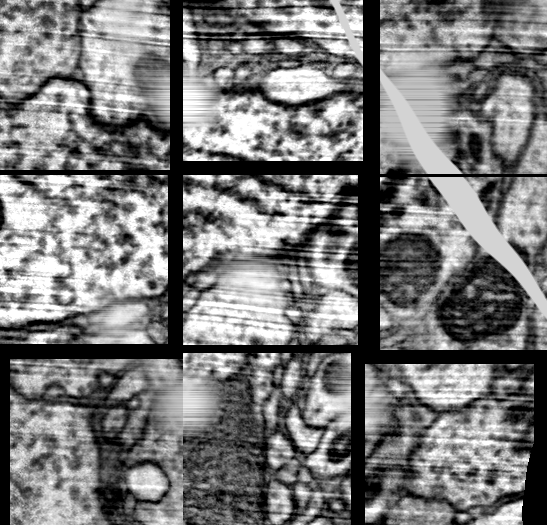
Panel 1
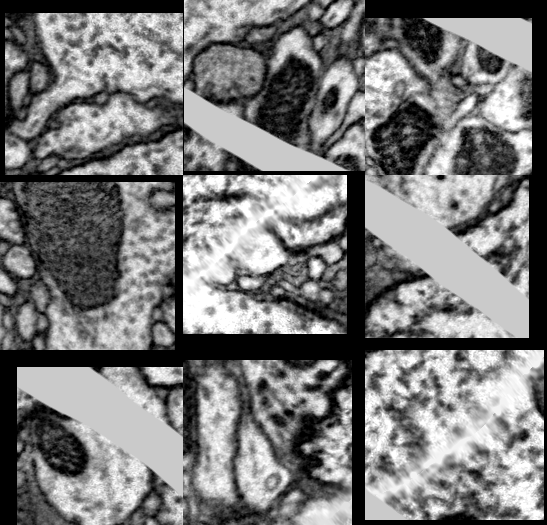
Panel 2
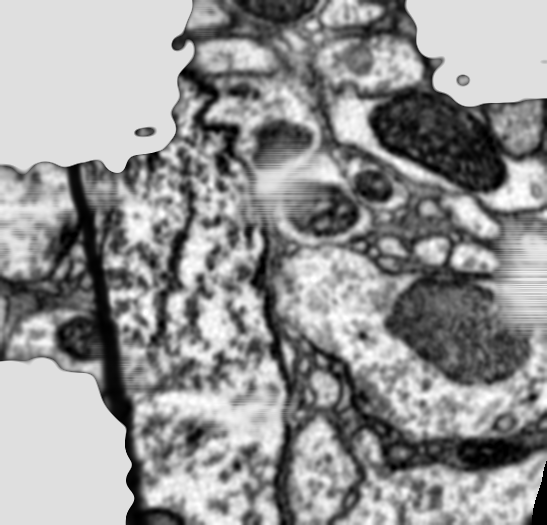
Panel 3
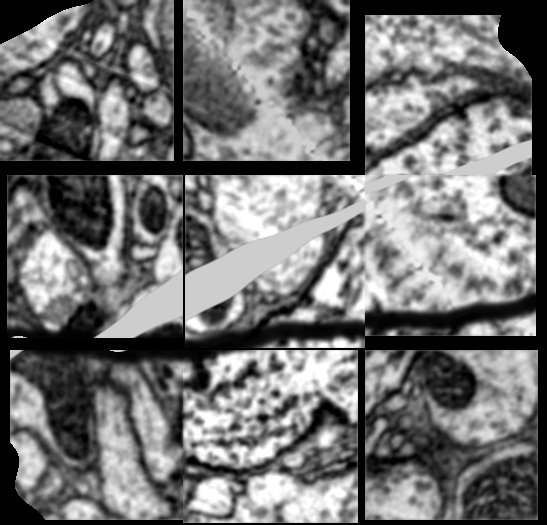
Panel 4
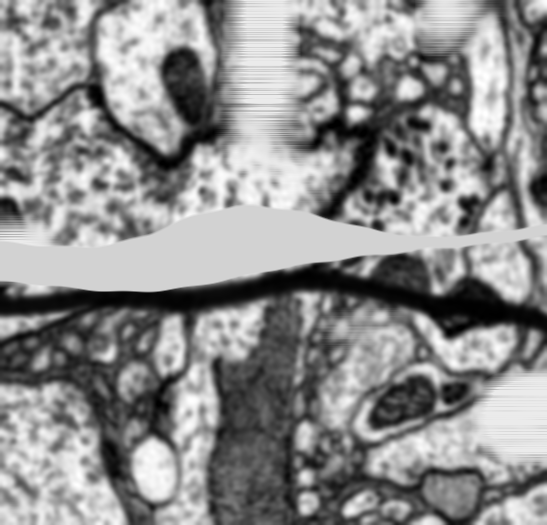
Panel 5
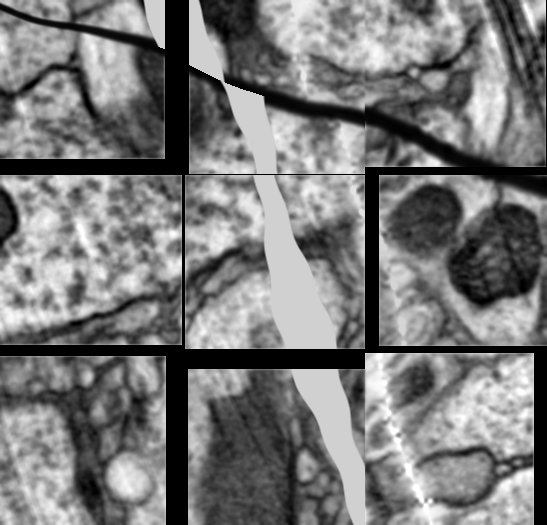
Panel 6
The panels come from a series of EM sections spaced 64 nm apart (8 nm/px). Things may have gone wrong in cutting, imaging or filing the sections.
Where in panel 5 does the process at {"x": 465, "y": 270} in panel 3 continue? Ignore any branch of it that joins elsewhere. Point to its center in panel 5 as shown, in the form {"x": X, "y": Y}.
{"x": 308, "y": 504}

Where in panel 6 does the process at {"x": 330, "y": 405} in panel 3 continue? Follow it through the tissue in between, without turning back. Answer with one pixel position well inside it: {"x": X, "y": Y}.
{"x": 143, "y": 368}

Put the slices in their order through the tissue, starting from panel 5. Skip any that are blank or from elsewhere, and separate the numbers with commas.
5, 6, 1, 2, 4, 3

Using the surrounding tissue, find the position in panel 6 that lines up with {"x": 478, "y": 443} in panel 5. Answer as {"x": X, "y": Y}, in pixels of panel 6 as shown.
{"x": 484, "y": 419}

